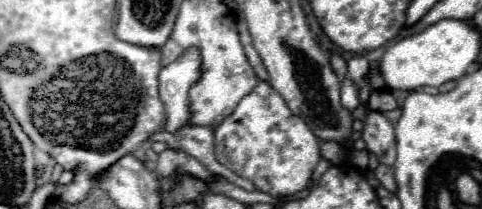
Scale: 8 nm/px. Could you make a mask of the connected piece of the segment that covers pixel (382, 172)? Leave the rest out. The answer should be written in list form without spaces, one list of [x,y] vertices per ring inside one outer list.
[[[379,164],[373,172],[375,172],[375,176],[377,176],[377,180],[381,182],[383,188],[387,188],[387,190],[391,190],[391,192],[397,190],[395,178],[393,178],[393,168],[389,168],[389,166],[385,166],[385,164]]]

